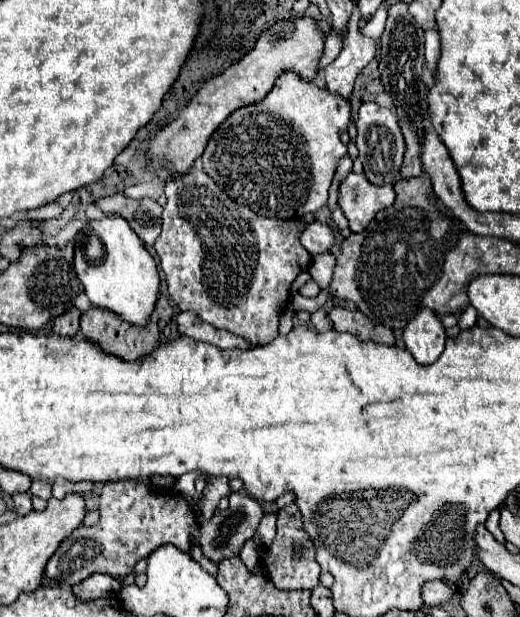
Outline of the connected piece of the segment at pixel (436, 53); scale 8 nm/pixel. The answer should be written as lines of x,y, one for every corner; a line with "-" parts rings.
426,31
424,33
426,37
426,67
430,71
430,75
436,75
436,63
440,59
440,37
436,31

